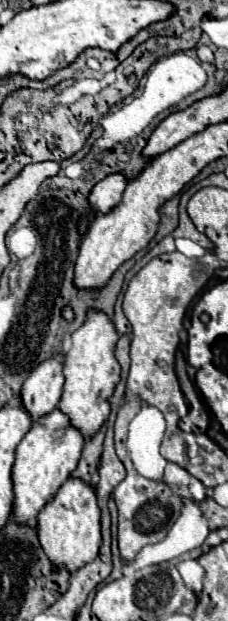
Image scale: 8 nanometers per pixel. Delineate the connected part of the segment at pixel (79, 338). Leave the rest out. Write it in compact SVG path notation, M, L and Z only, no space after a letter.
M88 309L82 327L72 333L72 349L64 357L66 383L58 407L62 407L66 415L70 415L70 423L74 423L74 427L82 427L82 435L86 435L86 439L90 439L110 415L108 399L112 397L116 383L120 381L120 363L114 357L118 337L120 335L114 327L112 317L108 317L104 311Z

